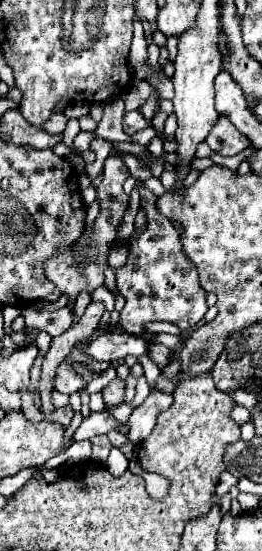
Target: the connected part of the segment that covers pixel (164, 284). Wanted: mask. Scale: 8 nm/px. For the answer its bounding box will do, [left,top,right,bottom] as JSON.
[117,184,209,336]

